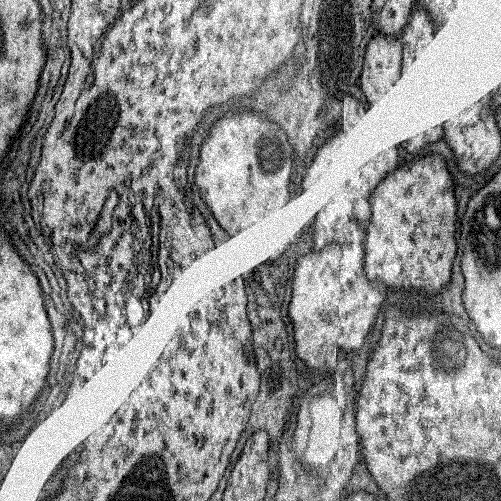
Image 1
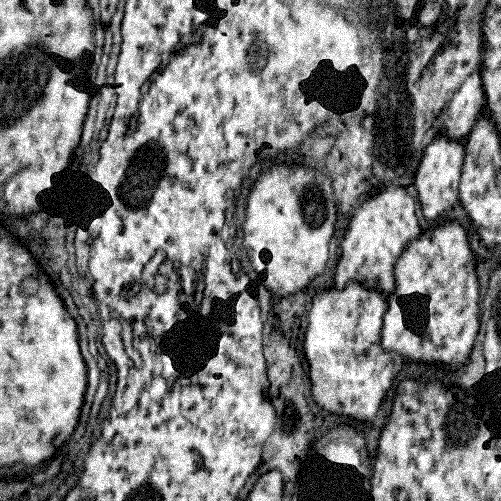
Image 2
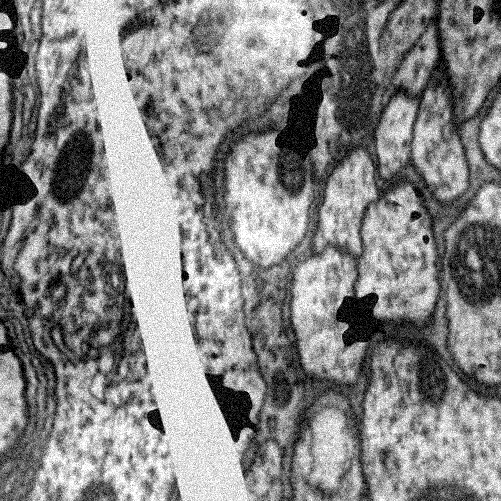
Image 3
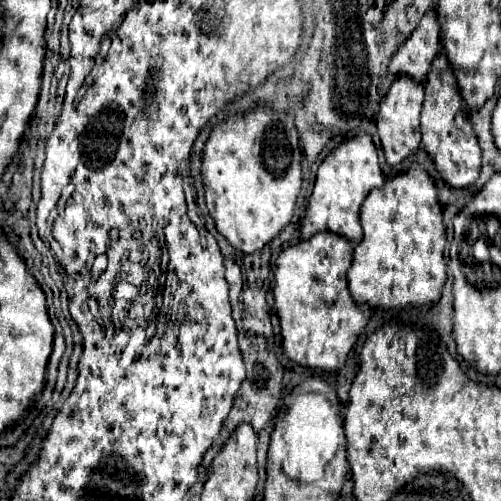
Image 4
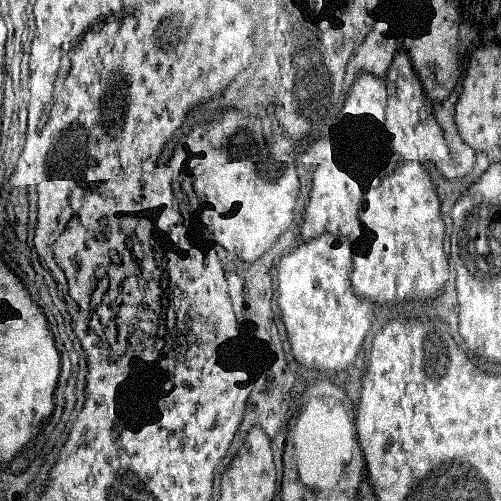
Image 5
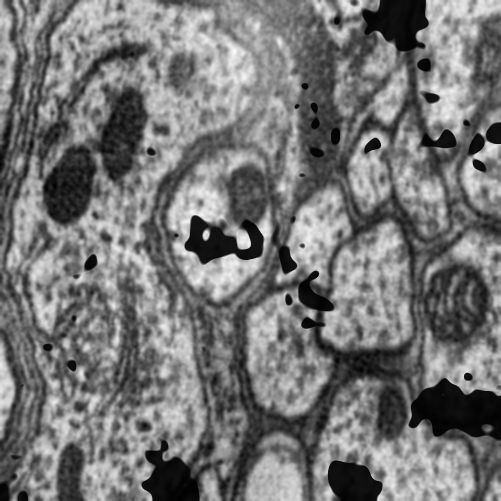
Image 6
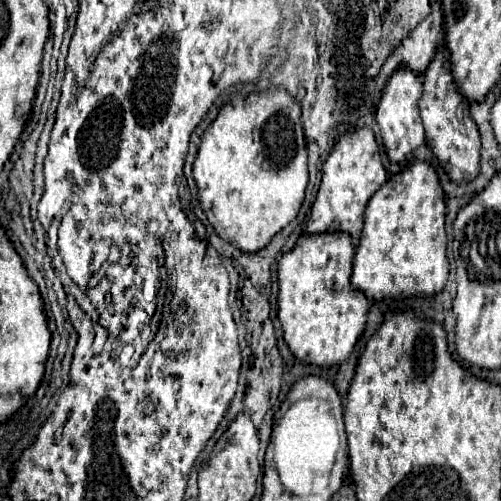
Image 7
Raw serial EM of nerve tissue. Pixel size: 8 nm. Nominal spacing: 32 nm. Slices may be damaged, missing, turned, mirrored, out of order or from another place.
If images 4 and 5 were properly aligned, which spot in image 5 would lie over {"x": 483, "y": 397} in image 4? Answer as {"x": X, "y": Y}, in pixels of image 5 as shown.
{"x": 494, "y": 387}

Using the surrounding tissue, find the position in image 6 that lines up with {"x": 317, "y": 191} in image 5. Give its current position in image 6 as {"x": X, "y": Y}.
{"x": 290, "y": 240}

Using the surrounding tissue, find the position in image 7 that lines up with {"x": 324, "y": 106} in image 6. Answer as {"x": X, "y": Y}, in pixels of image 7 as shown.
{"x": 354, "y": 53}

